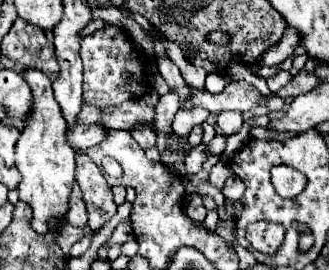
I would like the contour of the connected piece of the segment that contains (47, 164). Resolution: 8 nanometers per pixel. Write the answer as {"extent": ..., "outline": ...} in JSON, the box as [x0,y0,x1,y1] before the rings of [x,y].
{"extent":[16,69,74,235],"outline":[[[26,69],[22,75],[32,89],[34,109],[28,115],[20,141],[16,143],[16,167],[22,173],[18,193],[20,201],[32,207],[32,229],[38,235],[46,235],[52,229],[52,221],[60,225],[66,221],[64,215],[68,211],[68,199],[74,183],[74,149],[66,145],[64,139],[68,125],[64,123],[60,105],[52,95],[52,81],[36,69]]]}

